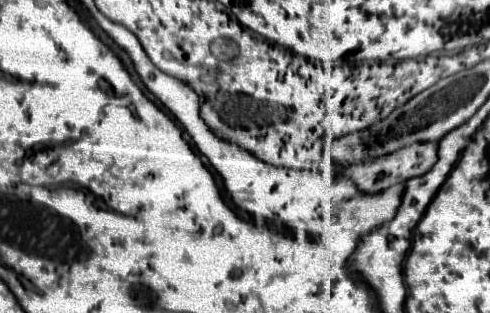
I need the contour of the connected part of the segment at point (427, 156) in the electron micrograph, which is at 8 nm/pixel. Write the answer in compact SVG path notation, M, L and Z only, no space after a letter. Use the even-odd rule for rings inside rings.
M418 142L414 146L394 150L394 154L386 154L382 158L370 158L370 162L356 162L354 166L346 166L346 168L336 166L336 168L340 168L336 172L346 172L342 176L350 178L364 192L378 192L378 190L384 190L386 186L406 182L406 180L410 180L414 176L426 174L436 164L436 160L438 160L438 142Z

